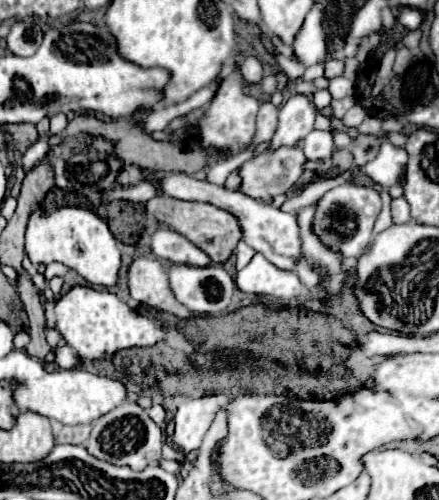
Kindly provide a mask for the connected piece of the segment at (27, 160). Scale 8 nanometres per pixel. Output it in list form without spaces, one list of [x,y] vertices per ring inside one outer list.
[[[41,139],[41,141],[37,141],[37,145],[29,147],[29,149],[21,155],[21,165],[23,165],[25,173],[31,171],[35,165],[39,165],[43,159],[47,159],[49,153],[51,153],[51,147],[49,147],[49,143],[47,143],[45,139]]]

